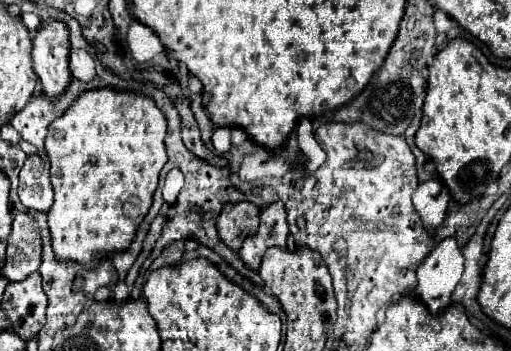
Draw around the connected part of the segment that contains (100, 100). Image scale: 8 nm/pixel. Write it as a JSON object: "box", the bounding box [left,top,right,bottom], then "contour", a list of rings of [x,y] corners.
{"box":[45,87,167,269],"contour":[[[107,87],[81,93],[69,111],[51,123],[45,139],[45,151],[51,163],[55,203],[47,213],[47,223],[51,229],[53,251],[59,261],[75,261],[85,269],[95,269],[101,259],[121,253],[131,245],[151,207],[159,173],[167,163],[163,143],[165,133],[167,121],[149,97],[111,91]]]}

